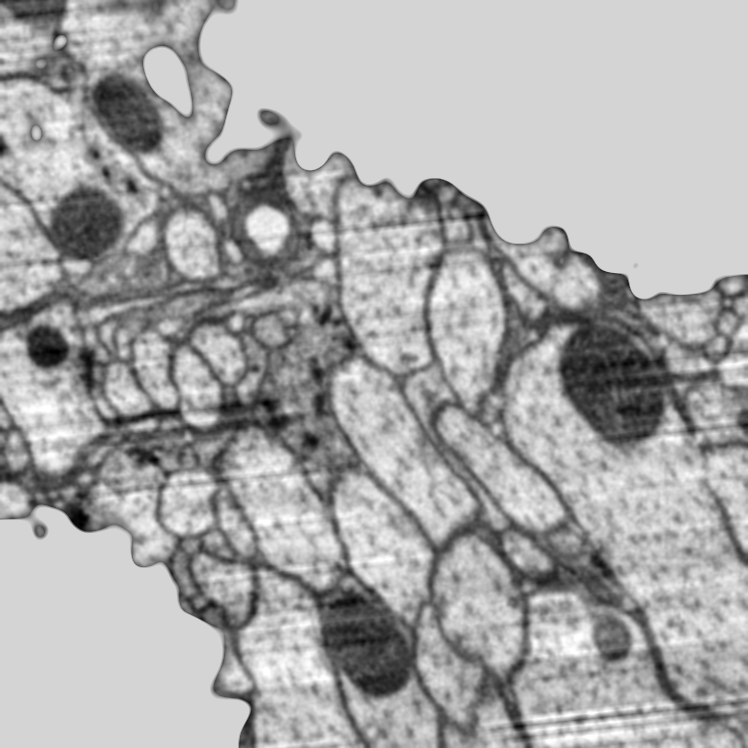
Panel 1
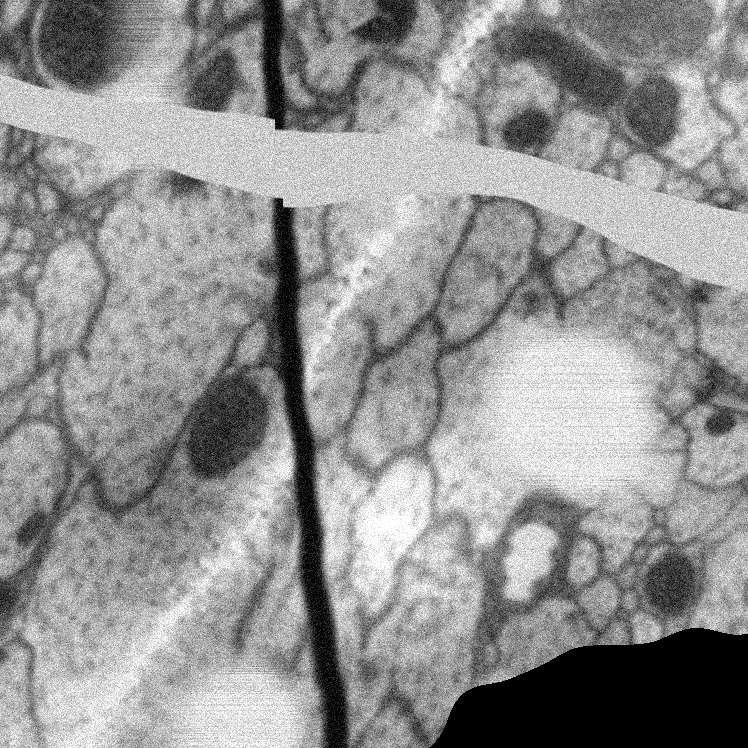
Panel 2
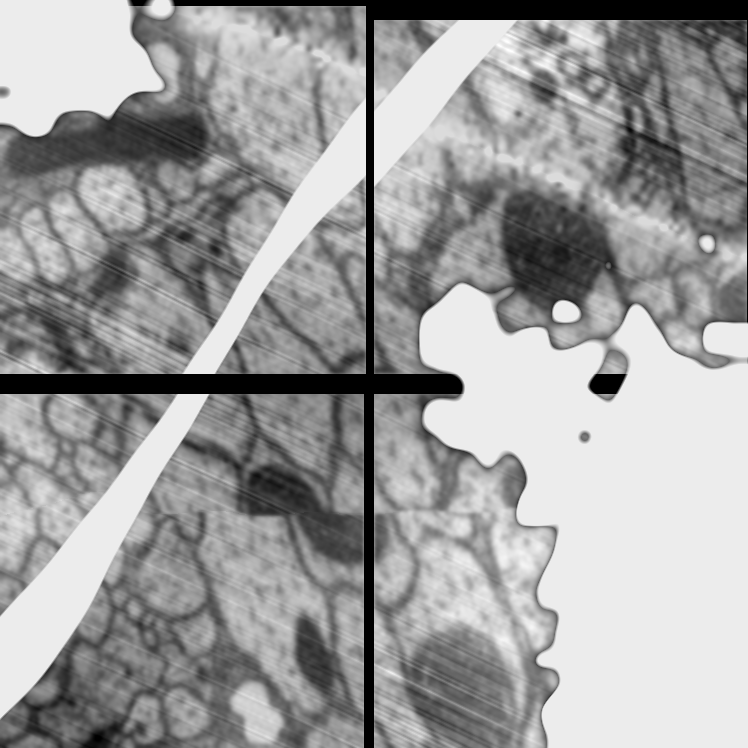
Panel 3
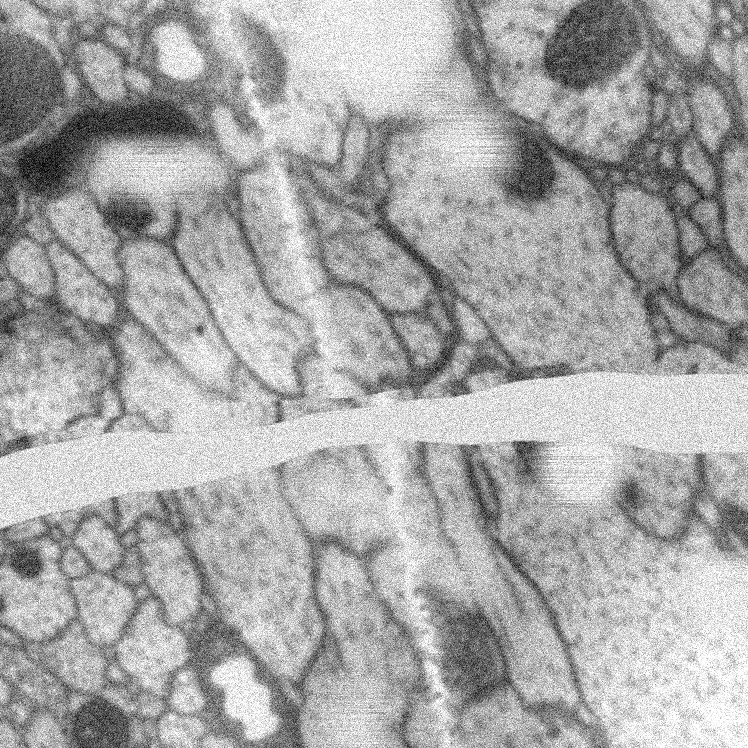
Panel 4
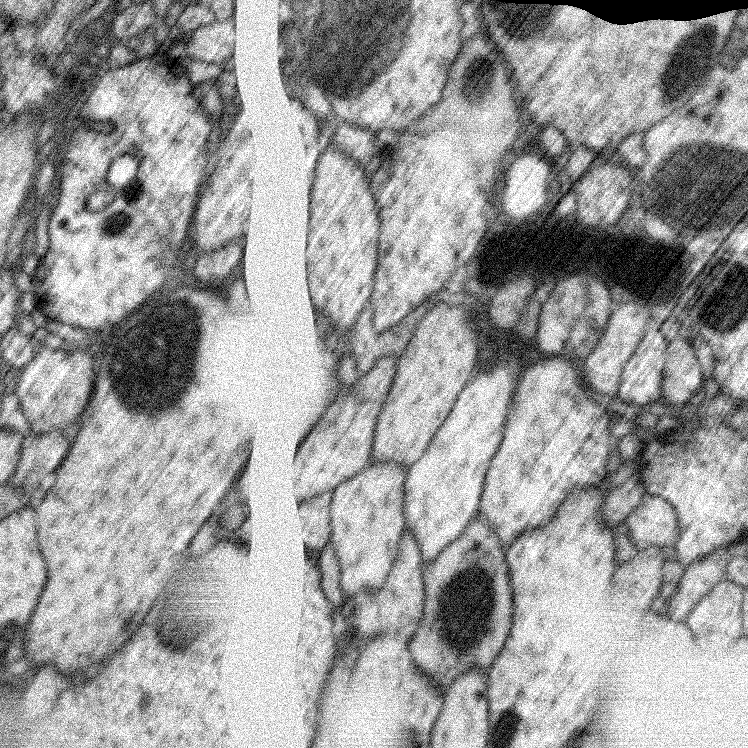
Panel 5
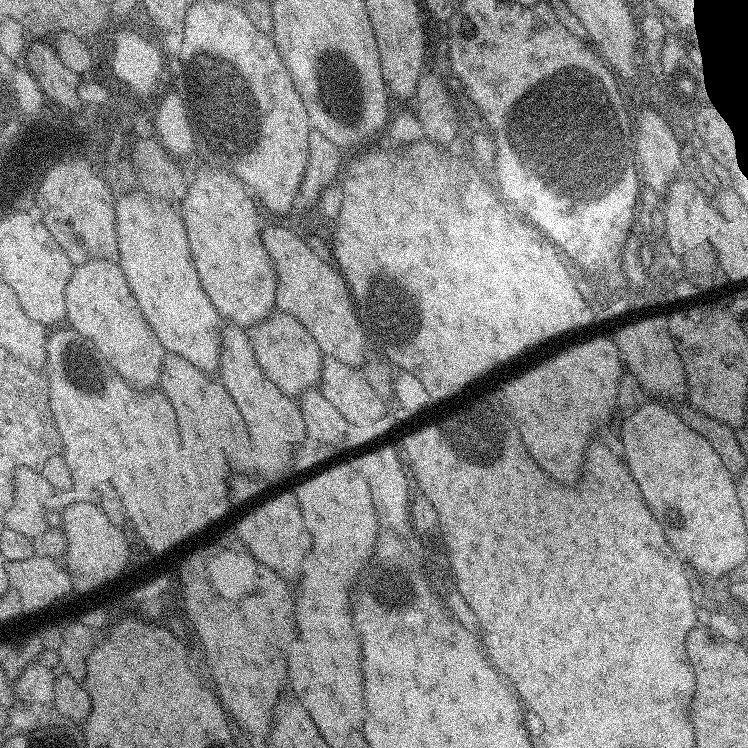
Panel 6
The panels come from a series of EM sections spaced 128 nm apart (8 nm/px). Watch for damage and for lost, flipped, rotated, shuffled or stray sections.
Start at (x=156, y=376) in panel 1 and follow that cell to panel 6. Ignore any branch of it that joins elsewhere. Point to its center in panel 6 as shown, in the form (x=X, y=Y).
(x=27, y=339)

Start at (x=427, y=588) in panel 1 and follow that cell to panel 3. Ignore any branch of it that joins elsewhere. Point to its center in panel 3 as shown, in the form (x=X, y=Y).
(x=292, y=404)

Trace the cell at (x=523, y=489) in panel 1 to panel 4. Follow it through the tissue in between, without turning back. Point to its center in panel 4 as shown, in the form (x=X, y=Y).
(x=361, y=255)

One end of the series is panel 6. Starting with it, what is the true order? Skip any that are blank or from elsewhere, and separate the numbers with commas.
6, 2, 4, 5, 3, 1

